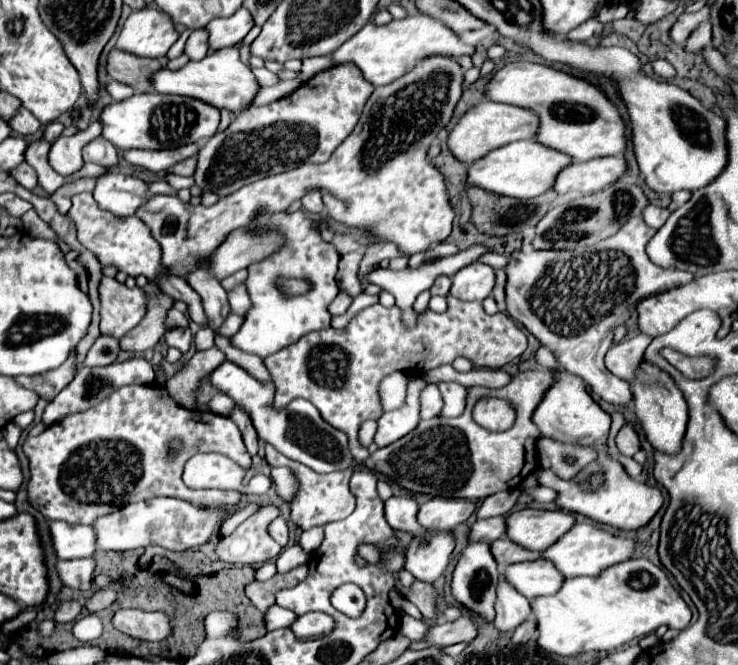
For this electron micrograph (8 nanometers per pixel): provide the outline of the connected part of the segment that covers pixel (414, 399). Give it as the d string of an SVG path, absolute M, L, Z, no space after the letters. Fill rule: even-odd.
M422 378L410 380L404 404L396 410L382 414L382 418L378 420L378 432L374 438L374 442L380 448L400 440L402 436L406 436L408 432L412 432L418 426L418 422L420 422L420 392L426 388L426 384L428 382Z

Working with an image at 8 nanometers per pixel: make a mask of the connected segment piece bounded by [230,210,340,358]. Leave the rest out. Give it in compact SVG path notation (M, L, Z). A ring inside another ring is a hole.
M298 210L294 214L288 214L288 212L262 214L252 224L258 228L264 228L264 230L282 232L286 236L286 244L280 252L272 254L270 258L266 258L258 264L252 264L248 268L250 274L246 278L246 286L248 286L248 294L250 294L254 306L246 314L242 328L230 338L230 344L234 344L234 348L238 348L242 352L250 352L254 356L266 358L266 356L278 352L280 348L294 344L300 336L330 326L332 316L328 312L328 306L338 294L334 276L338 270L340 254L336 252L336 248L332 244L326 244L320 238L320 232L316 232L316 228L314 228L316 222L310 216L306 216L302 210ZM278 276L308 278L312 282L312 292L308 292L304 296L296 296L296 298L284 298L280 294L280 290L274 286Z

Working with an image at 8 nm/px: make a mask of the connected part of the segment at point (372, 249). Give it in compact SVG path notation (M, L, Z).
M374 242L374 244L370 244L366 248L366 252L364 252L364 258L362 258L358 274L368 274L384 258L388 258L388 260L398 258L398 248L394 248L394 244L390 244L390 242Z

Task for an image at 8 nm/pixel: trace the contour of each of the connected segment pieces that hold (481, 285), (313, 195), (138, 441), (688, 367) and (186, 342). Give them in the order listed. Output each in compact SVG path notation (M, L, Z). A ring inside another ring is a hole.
M474 262L454 274L454 284L450 294L460 300L484 300L494 288L494 268L482 262Z
M312 190L308 192L304 198L302 198L302 208L310 214L320 214L324 210L324 204L322 204L322 196L318 190Z
M122 386L114 390L100 404L64 416L60 422L48 426L42 434L30 436L24 444L24 452L30 458L30 482L28 482L28 498L30 502L50 520L62 520L68 524L92 524L98 518L98 510L88 510L92 504L108 504L122 506L128 502L148 500L154 496L174 496L188 500L196 506L212 506L212 504L236 504L240 502L238 490L192 490L182 482L182 468L188 459L198 452L220 452L244 468L250 468L250 454L242 442L242 434L238 426L228 416L218 416L208 410L190 410L178 406L170 400L170 396L154 386ZM172 438L184 440L184 452L180 452L174 460L168 460L166 444Z
M662 350L662 356L672 364L676 366L686 378L706 378L714 372L716 364L712 358L690 358L690 356L684 356L676 350Z
M176 328L176 330L166 332L164 340L166 340L168 346L178 348L178 350L184 354L184 352L190 350L190 344L192 344L192 332L186 330L186 328Z

